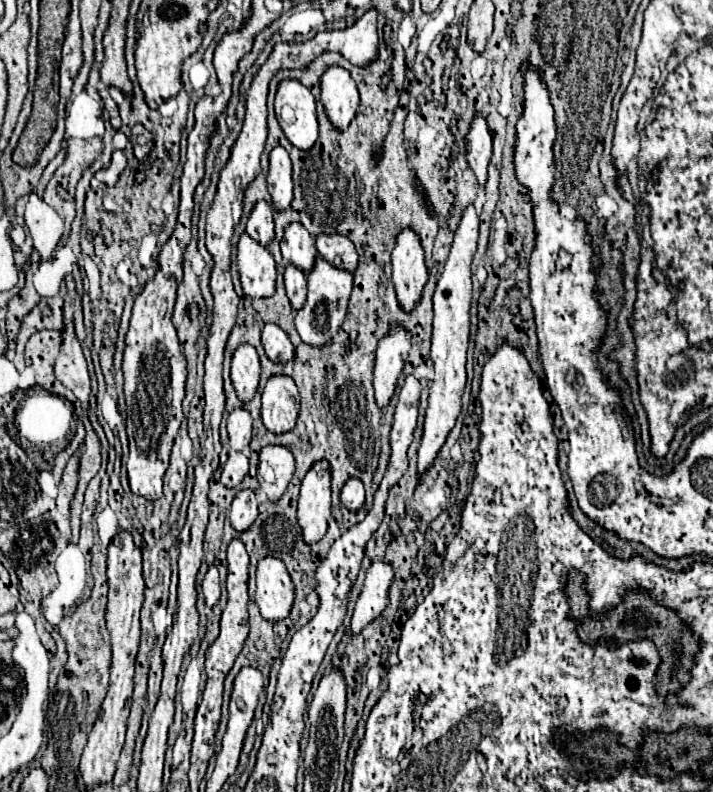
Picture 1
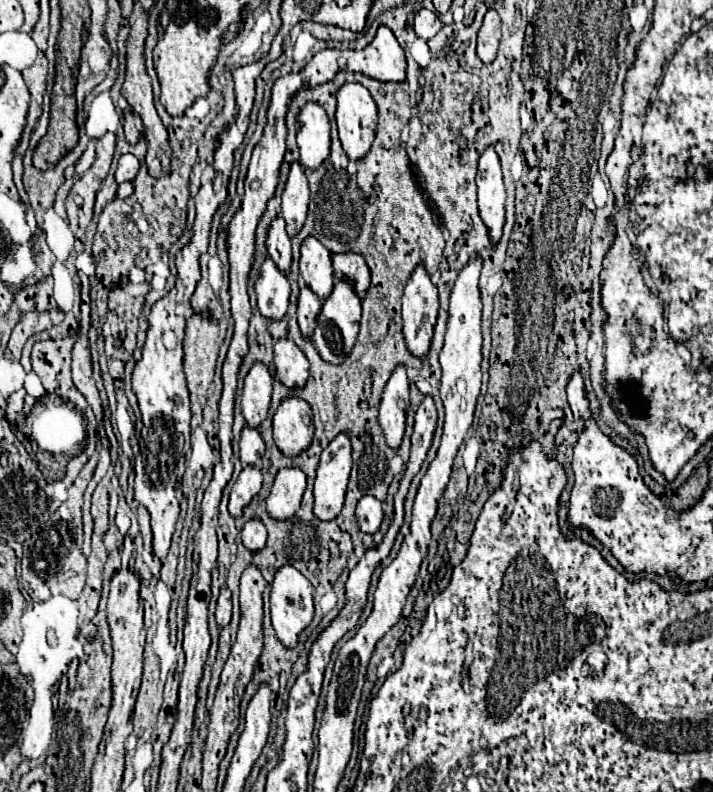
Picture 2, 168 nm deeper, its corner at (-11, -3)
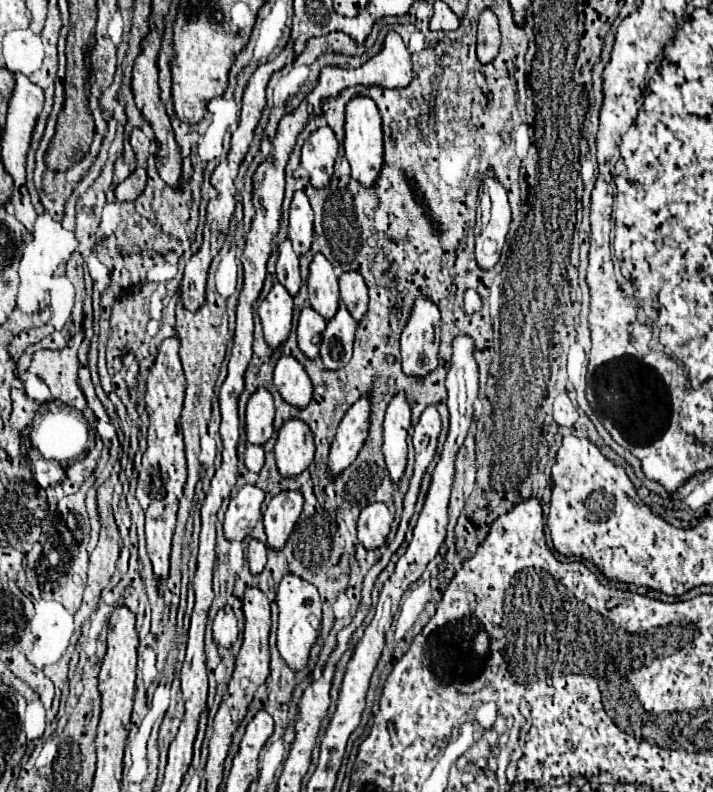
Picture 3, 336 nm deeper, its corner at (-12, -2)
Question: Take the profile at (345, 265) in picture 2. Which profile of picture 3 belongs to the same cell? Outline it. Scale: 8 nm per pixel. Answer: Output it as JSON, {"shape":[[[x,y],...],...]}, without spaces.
{"shape":[[[346,271],[340,275],[340,295],[350,315],[360,321],[368,309],[368,287],[358,271]]]}

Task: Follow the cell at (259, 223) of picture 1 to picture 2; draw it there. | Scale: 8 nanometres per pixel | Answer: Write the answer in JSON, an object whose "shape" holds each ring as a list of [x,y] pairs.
{"shape":[[[283,218],[273,220],[273,224],[269,228],[269,236],[267,236],[267,250],[269,250],[269,256],[275,262],[275,266],[287,276],[291,272],[291,240],[285,232]]]}

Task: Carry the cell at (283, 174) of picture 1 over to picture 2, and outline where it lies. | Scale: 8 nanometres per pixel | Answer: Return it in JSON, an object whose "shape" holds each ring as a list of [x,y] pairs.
{"shape":[[[299,162],[291,164],[289,180],[283,190],[283,218],[287,222],[287,234],[295,236],[307,218],[309,204],[309,184],[305,182],[305,174]]]}

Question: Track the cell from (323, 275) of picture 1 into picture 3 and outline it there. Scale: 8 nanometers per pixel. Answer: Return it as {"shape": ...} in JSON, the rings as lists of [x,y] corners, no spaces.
{"shape":[[[340,303],[336,315],[328,321],[326,331],[322,335],[320,359],[324,369],[340,369],[350,361],[356,329],[358,329],[358,323],[350,317],[350,311],[346,309],[346,305]]]}

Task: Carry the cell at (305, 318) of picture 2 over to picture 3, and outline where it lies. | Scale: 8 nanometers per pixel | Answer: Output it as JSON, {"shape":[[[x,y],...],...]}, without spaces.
{"shape":[[[304,307],[300,313],[300,319],[298,319],[298,347],[302,349],[302,353],[306,357],[310,357],[310,359],[318,357],[324,329],[326,329],[324,317],[318,311],[314,311],[312,307]]]}

